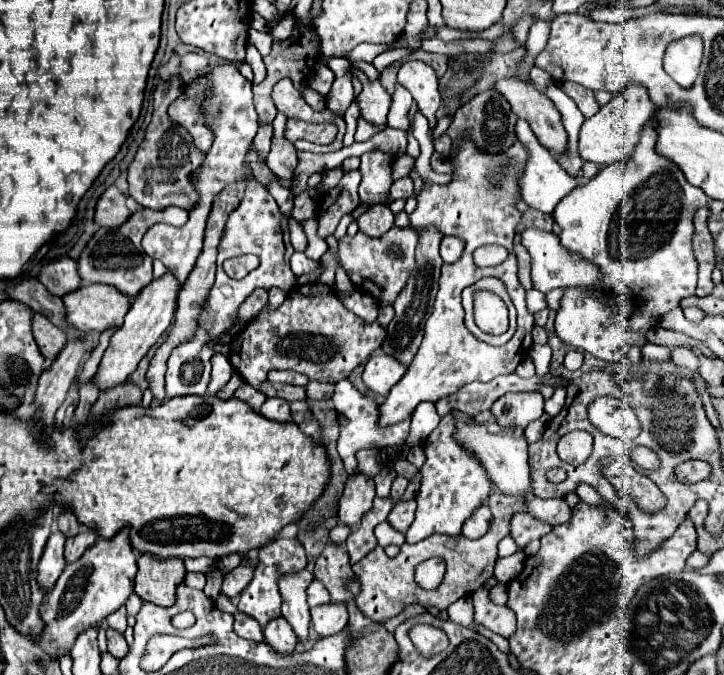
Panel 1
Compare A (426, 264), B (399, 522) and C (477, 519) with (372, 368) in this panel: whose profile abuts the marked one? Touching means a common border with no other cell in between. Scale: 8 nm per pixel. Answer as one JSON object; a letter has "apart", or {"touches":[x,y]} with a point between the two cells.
{"A":{"touches":[393,357]},"B":"apart","C":"apart"}

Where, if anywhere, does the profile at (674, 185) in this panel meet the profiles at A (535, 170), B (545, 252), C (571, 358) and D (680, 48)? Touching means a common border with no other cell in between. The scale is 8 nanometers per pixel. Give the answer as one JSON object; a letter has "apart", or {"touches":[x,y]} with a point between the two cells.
{"A":{"touches":[564,196]},"B":{"touches":[581,259]},"C":{"touches":[577,350]},"D":"apart"}

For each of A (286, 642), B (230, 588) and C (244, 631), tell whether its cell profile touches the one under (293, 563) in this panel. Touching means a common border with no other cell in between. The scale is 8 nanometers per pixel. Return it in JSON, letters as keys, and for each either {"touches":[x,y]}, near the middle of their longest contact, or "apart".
{"A":{"touches":[271,620]},"B":{"touches":[247,584]},"C":{"touches":[252,618]}}

